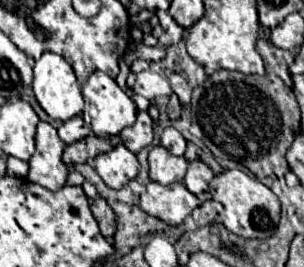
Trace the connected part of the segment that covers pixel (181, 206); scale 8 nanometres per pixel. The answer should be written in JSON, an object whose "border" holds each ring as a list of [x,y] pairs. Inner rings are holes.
{"border":[[[149,182],[145,188],[145,194],[141,194],[141,210],[149,216],[155,216],[171,226],[183,224],[183,220],[191,214],[193,208],[197,208],[201,202],[197,196],[193,196],[185,184],[169,184],[161,186],[157,182]]]}

